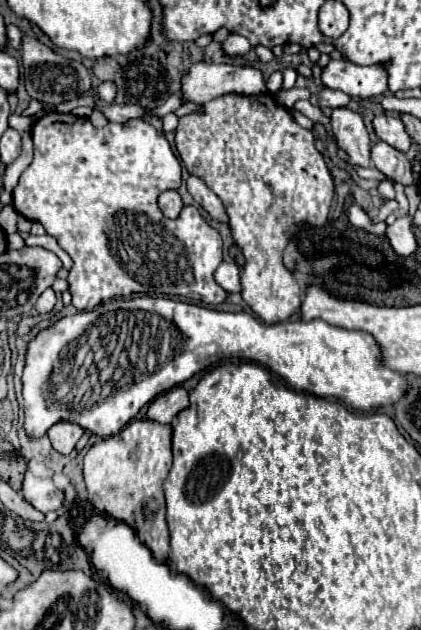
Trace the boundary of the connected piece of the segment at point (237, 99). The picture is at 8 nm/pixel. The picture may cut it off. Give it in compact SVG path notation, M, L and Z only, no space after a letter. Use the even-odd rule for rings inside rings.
M273 92L253 96L223 94L203 104L203 112L189 112L179 118L175 148L189 174L201 176L225 206L233 240L245 256L241 276L243 300L265 324L291 318L301 304L301 286L283 266L283 250L289 242L301 238L309 230L325 226L333 204L333 178L323 154L315 148L313 132L301 128L291 112L279 106Z

